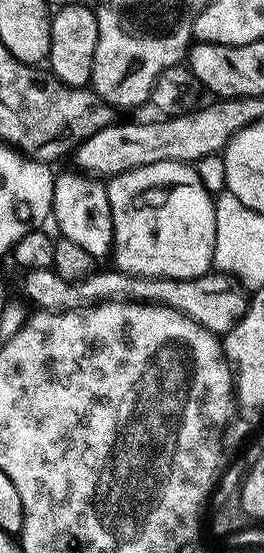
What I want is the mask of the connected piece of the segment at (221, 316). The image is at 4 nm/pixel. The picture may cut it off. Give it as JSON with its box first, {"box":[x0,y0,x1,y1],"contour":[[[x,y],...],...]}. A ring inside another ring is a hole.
{"box":[22,268,248,334],"contour":[[[45,268],[35,272],[27,271],[22,280],[26,296],[38,310],[48,312],[70,312],[74,308],[101,304],[115,298],[127,302],[163,304],[174,308],[180,314],[204,326],[209,332],[225,334],[246,312],[248,296],[231,277],[225,274],[207,274],[191,280],[160,280],[156,276],[132,276],[128,272],[96,270],[81,281],[68,281],[60,278],[53,270]]]}

